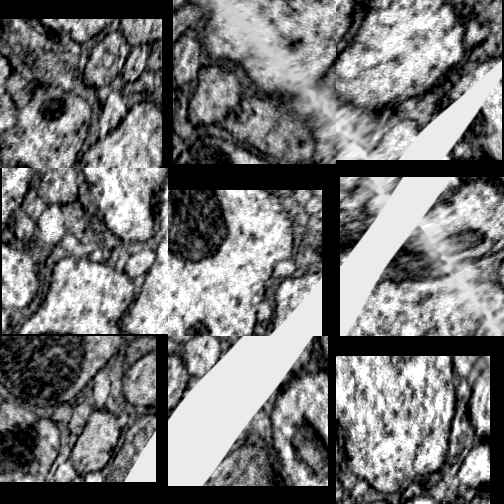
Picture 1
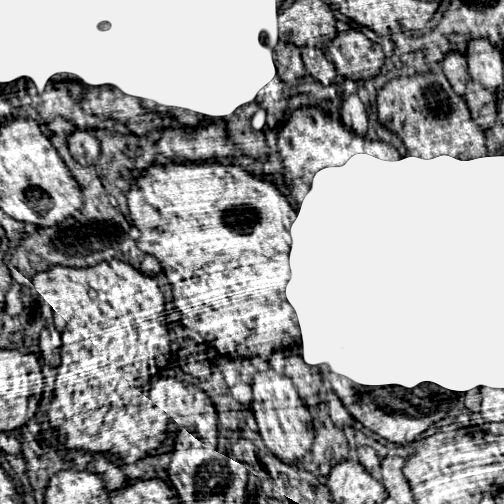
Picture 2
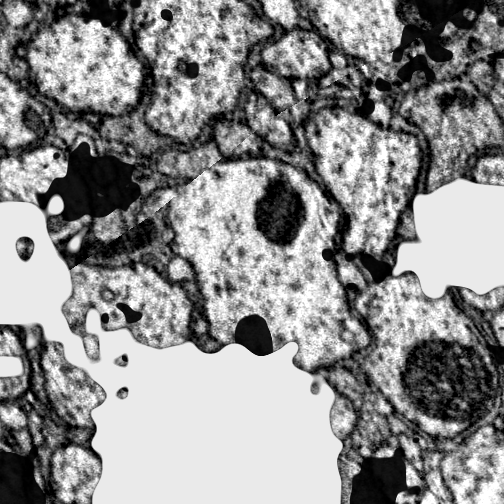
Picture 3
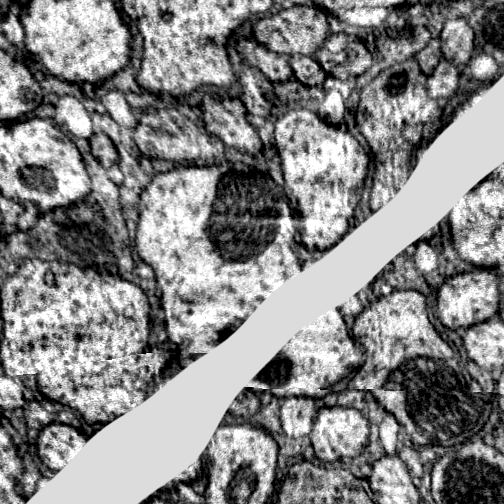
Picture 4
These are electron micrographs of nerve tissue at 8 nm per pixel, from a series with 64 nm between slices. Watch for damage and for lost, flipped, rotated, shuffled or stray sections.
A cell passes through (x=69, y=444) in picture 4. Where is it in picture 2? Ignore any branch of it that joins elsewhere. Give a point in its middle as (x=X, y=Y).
(x=74, y=503)

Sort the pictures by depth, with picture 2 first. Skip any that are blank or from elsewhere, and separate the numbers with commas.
2, 3, 1, 4

